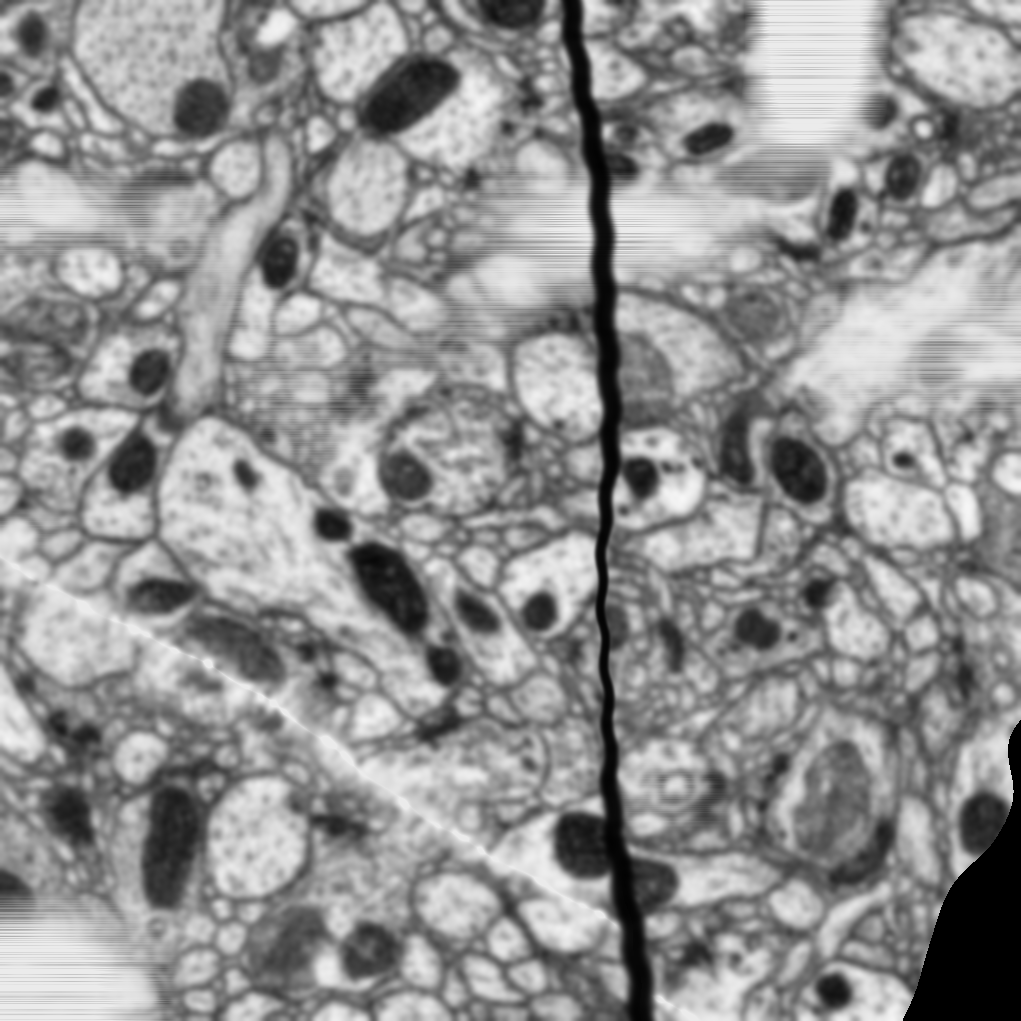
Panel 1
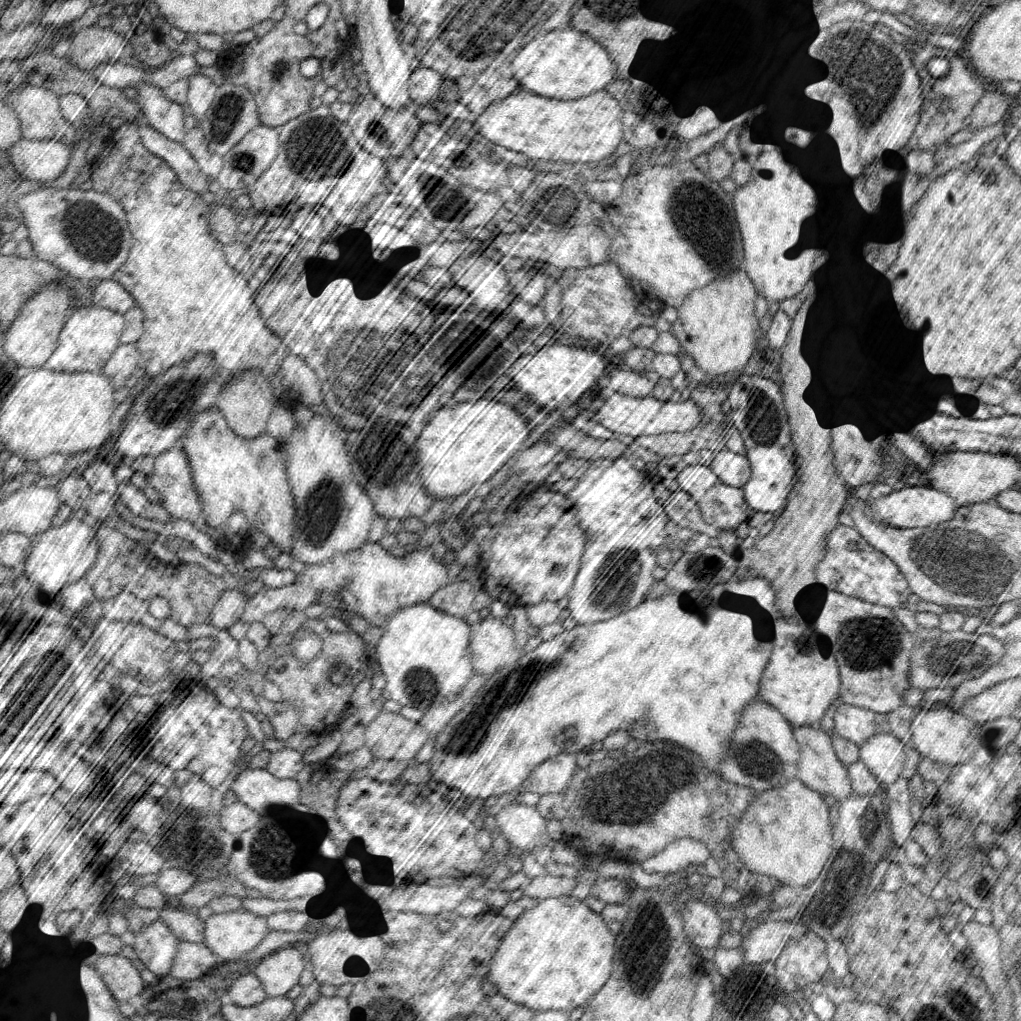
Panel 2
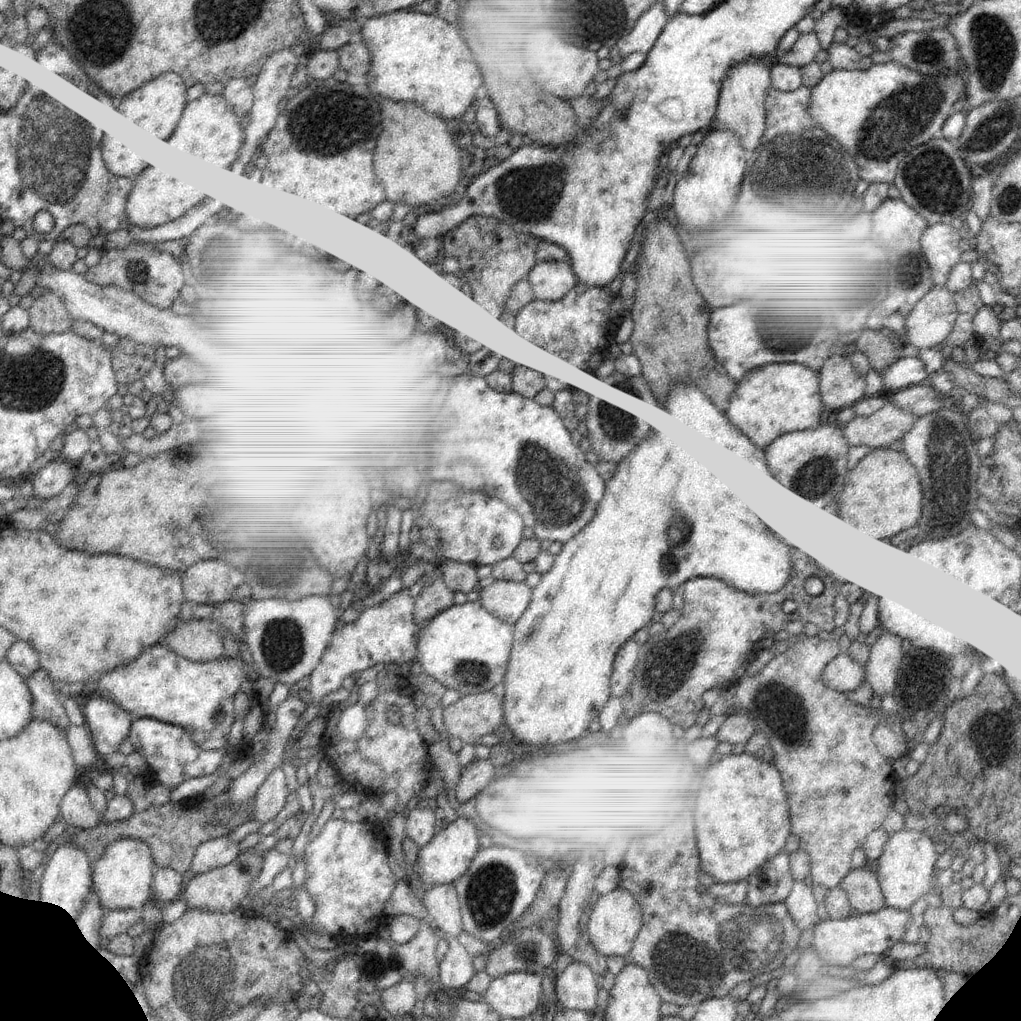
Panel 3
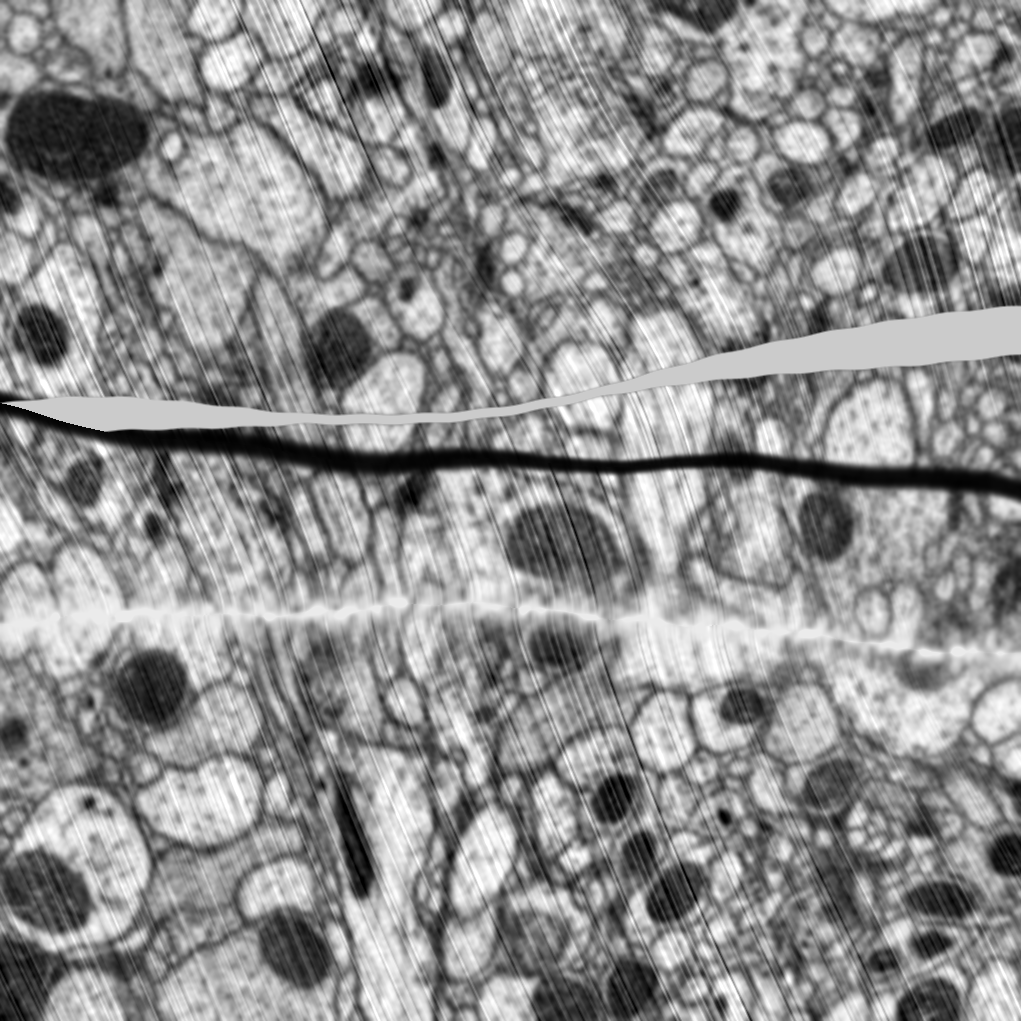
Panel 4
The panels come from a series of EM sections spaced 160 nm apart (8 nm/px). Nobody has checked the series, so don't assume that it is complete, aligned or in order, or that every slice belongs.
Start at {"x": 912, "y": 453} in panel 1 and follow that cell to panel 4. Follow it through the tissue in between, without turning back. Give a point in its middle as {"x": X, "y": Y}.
{"x": 225, "y": 67}

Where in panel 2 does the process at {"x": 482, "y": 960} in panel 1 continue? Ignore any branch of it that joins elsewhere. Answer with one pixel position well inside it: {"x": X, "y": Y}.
{"x": 261, "y": 1016}

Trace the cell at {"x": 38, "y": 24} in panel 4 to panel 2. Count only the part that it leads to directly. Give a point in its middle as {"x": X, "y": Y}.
{"x": 44, "y": 161}

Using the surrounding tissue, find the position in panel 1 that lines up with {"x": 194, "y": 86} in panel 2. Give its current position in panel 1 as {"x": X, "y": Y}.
{"x": 962, "y": 161}

